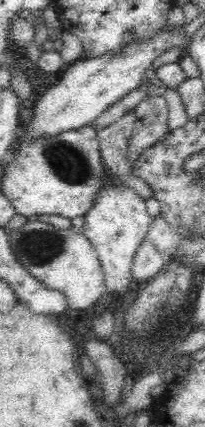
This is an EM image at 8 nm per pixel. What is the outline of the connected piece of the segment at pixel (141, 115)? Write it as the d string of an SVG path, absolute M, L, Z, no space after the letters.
M162 95L143 97L132 110L135 114L134 130L130 139L128 159L137 159L145 147L168 137L167 115L169 107Z

